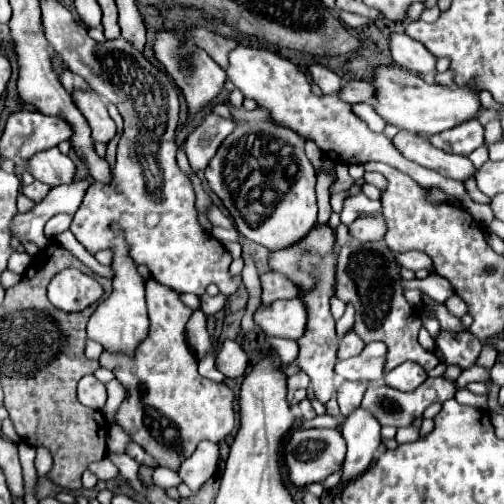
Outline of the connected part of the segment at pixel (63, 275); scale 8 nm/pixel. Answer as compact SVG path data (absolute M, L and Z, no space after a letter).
M80 269L60 271L48 285L48 299L62 311L82 311L104 295L102 285Z

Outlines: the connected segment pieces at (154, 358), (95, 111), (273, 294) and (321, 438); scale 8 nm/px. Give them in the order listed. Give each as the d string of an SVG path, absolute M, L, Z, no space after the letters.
M148 279L146 281L146 301L148 301L148 315L150 315L150 333L142 347L138 347L136 357L130 359L126 355L114 355L104 351L100 357L100 365L110 369L114 377L126 387L126 399L116 413L116 423L128 431L128 435L152 457L160 461L162 467L178 469L184 459L188 459L200 441L220 443L234 428L234 391L224 383L214 383L198 373L198 359L190 351L186 343L186 323L192 315L192 309L186 307L178 293L166 289L162 283Z
M74 89L72 91L74 103L76 107L82 111L82 115L86 117L90 129L92 129L92 139L98 143L108 143L114 133L116 133L116 125L108 115L106 105L102 103L100 95L96 95L92 89Z
M268 271L264 275L260 275L262 281L262 303L270 305L272 301L278 299L294 299L298 297L298 287L294 287L294 283L290 283L290 279L286 279L284 275L278 275L276 271Z
M294 429L290 439L282 447L282 459L288 469L288 479L294 487L306 487L320 483L334 471L338 471L346 457L346 441L336 429Z

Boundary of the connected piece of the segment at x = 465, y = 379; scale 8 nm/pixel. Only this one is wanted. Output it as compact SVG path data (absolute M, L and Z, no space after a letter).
M474 365L470 369L464 370L461 375L455 381L457 390L463 387L470 382L481 382L490 379L490 373L488 370Z

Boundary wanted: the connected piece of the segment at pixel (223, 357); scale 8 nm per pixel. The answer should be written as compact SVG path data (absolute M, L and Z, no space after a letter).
M224 341L216 355L216 369L226 377L242 377L248 365L248 357L244 349L236 341Z

